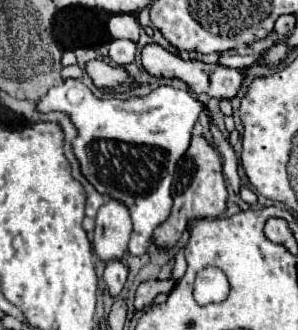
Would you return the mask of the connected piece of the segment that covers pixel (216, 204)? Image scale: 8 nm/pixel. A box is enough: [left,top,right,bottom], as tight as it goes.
[154,136,228,246]

